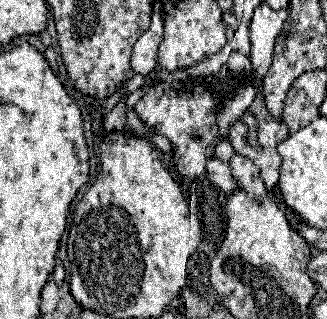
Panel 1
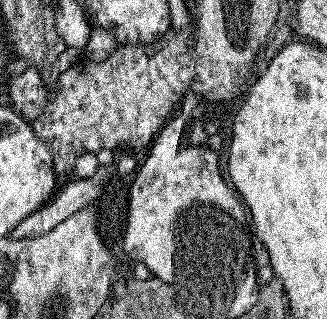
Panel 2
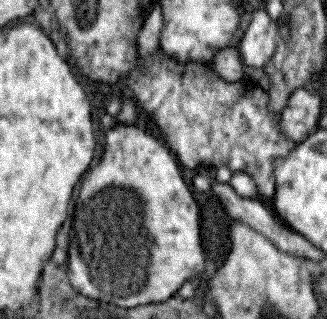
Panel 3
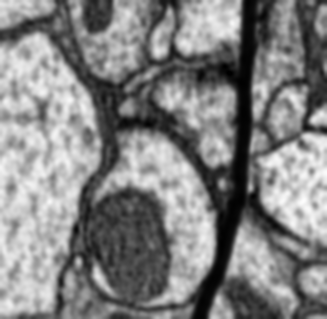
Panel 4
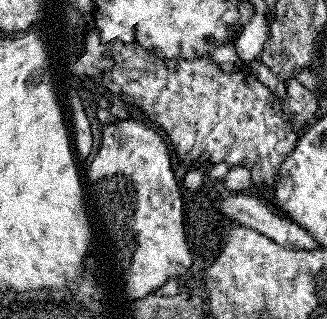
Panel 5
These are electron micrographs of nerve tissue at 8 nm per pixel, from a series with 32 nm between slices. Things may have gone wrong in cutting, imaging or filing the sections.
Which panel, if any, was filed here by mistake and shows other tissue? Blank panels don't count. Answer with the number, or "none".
none

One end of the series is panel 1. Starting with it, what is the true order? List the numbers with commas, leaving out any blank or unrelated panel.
1, 4, 3, 2, 5

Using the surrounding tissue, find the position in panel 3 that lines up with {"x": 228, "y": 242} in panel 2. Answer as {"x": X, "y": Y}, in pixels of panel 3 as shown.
{"x": 96, "y": 222}

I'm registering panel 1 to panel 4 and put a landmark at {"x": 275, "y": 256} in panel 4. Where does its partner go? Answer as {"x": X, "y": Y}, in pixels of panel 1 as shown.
{"x": 294, "y": 245}

